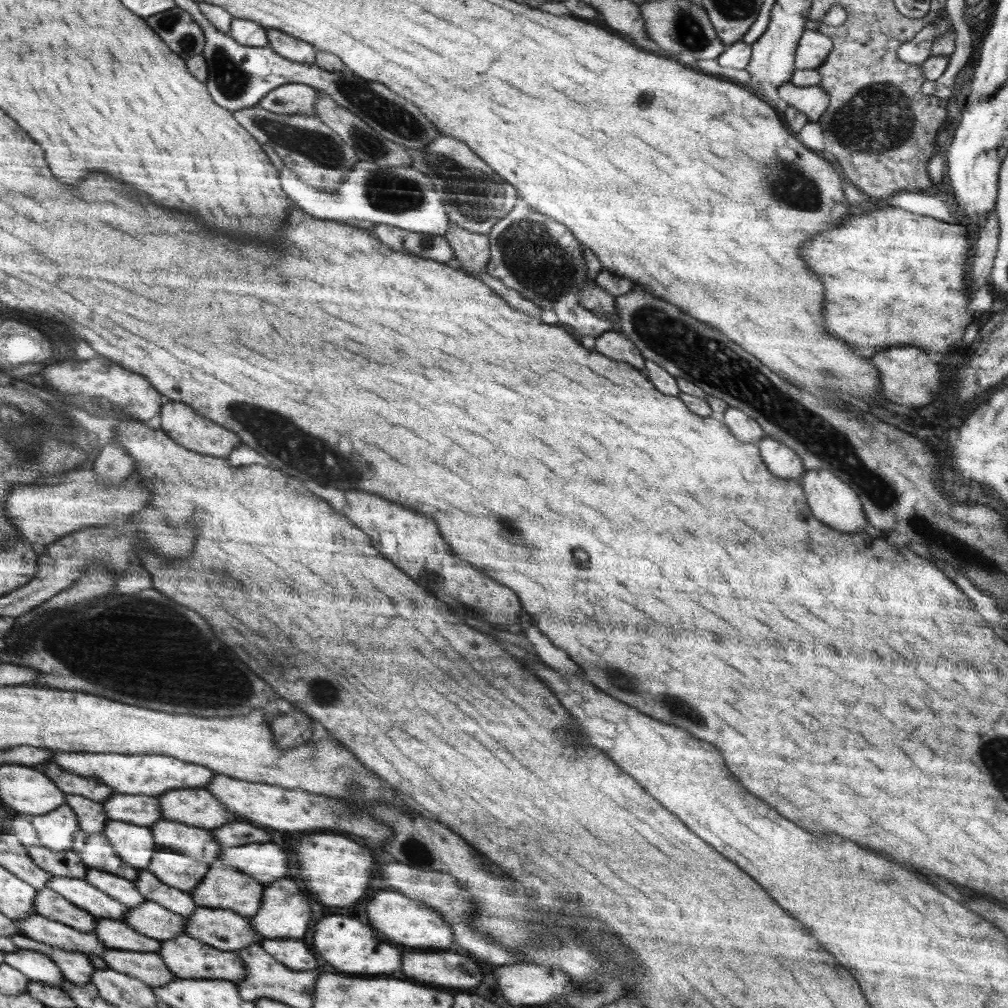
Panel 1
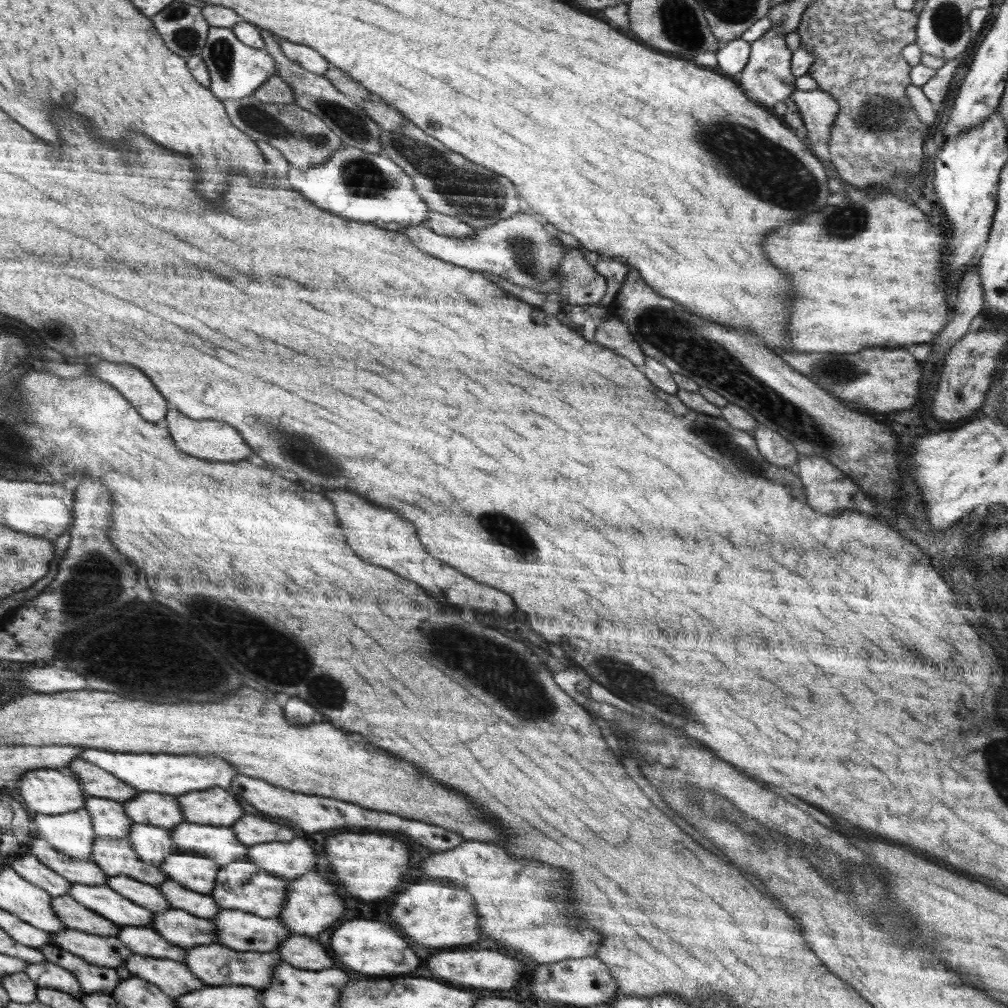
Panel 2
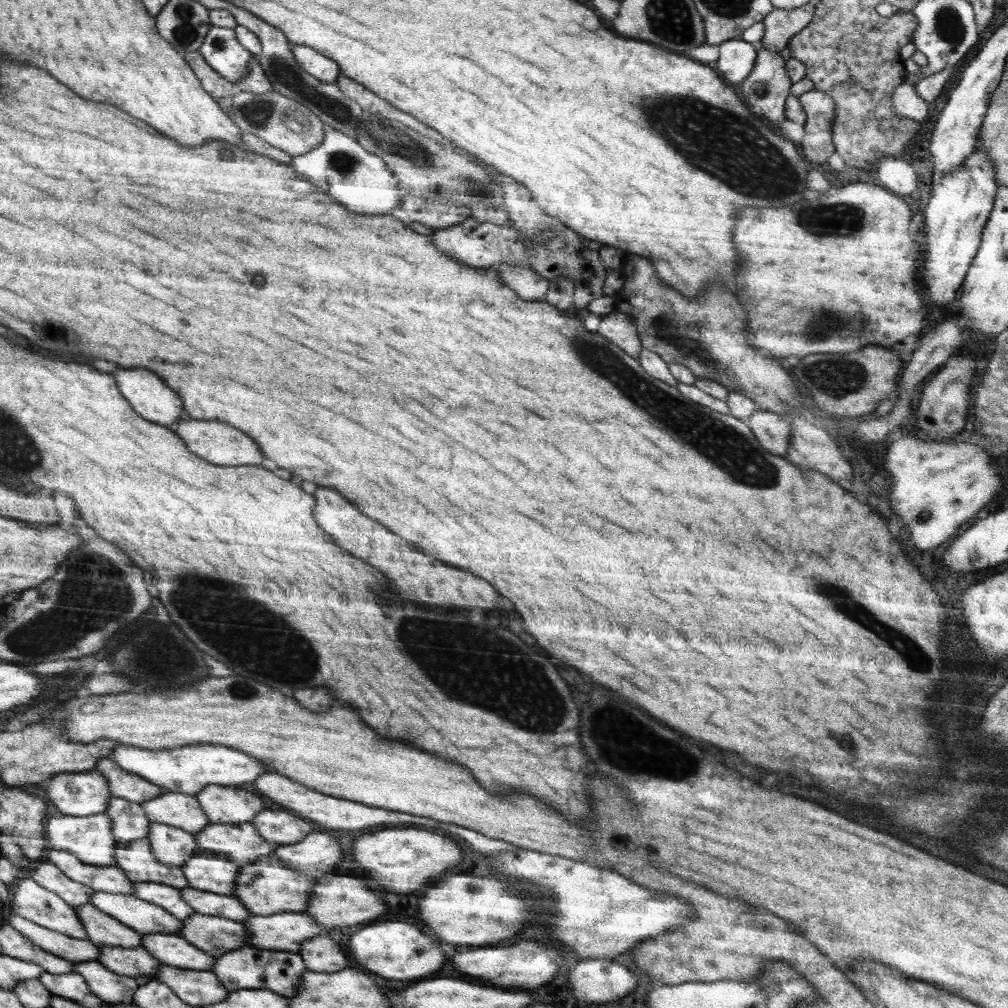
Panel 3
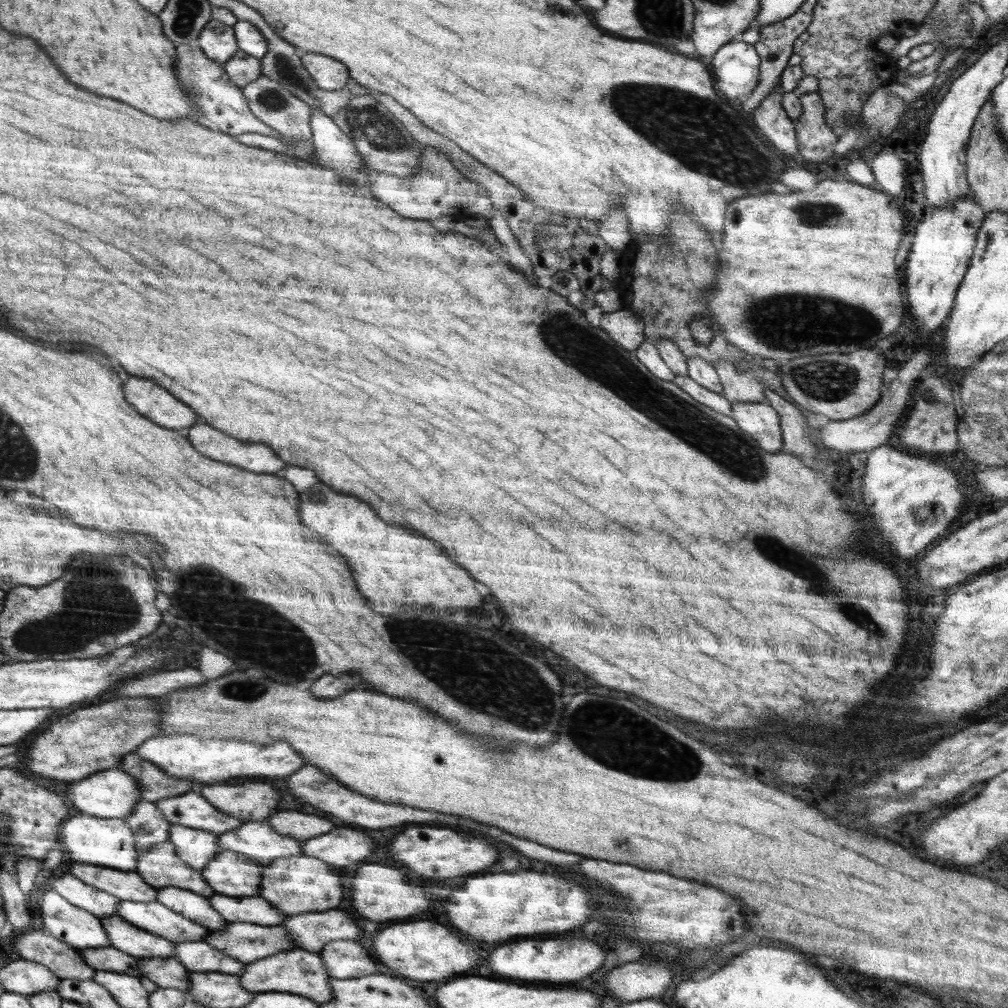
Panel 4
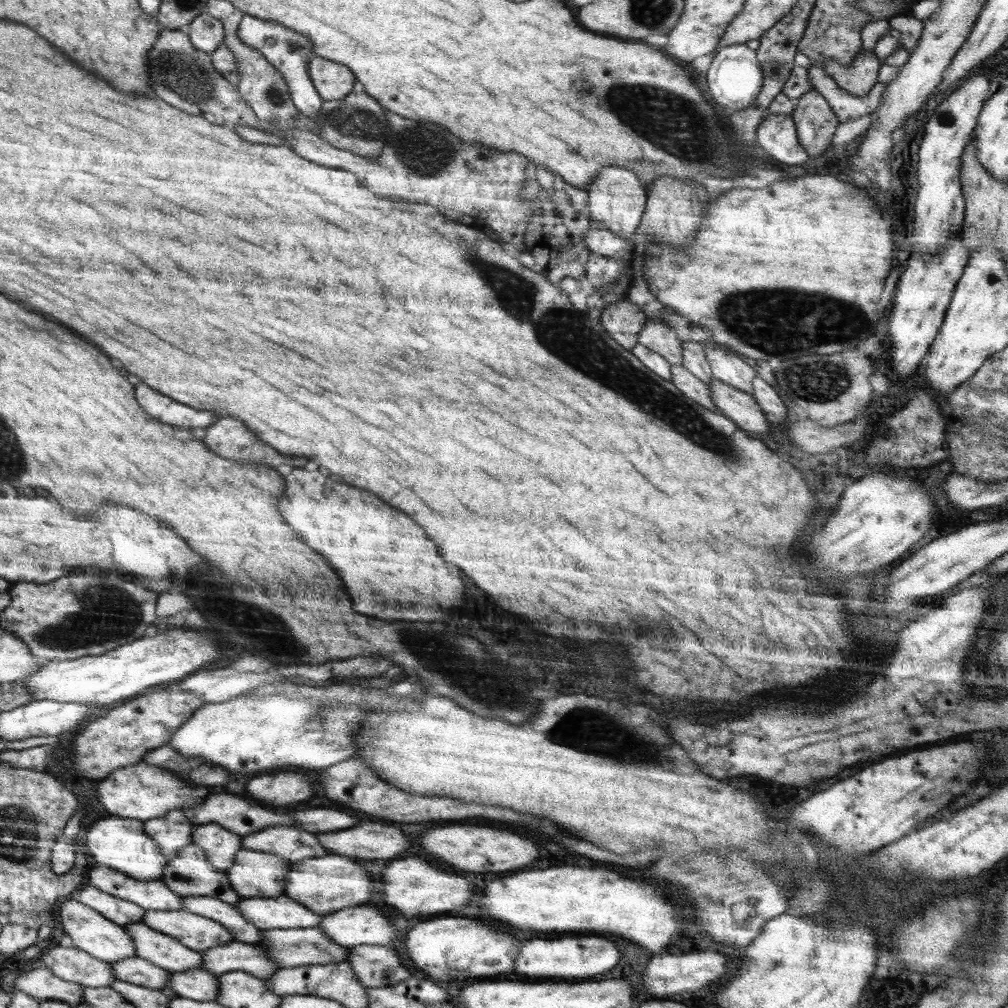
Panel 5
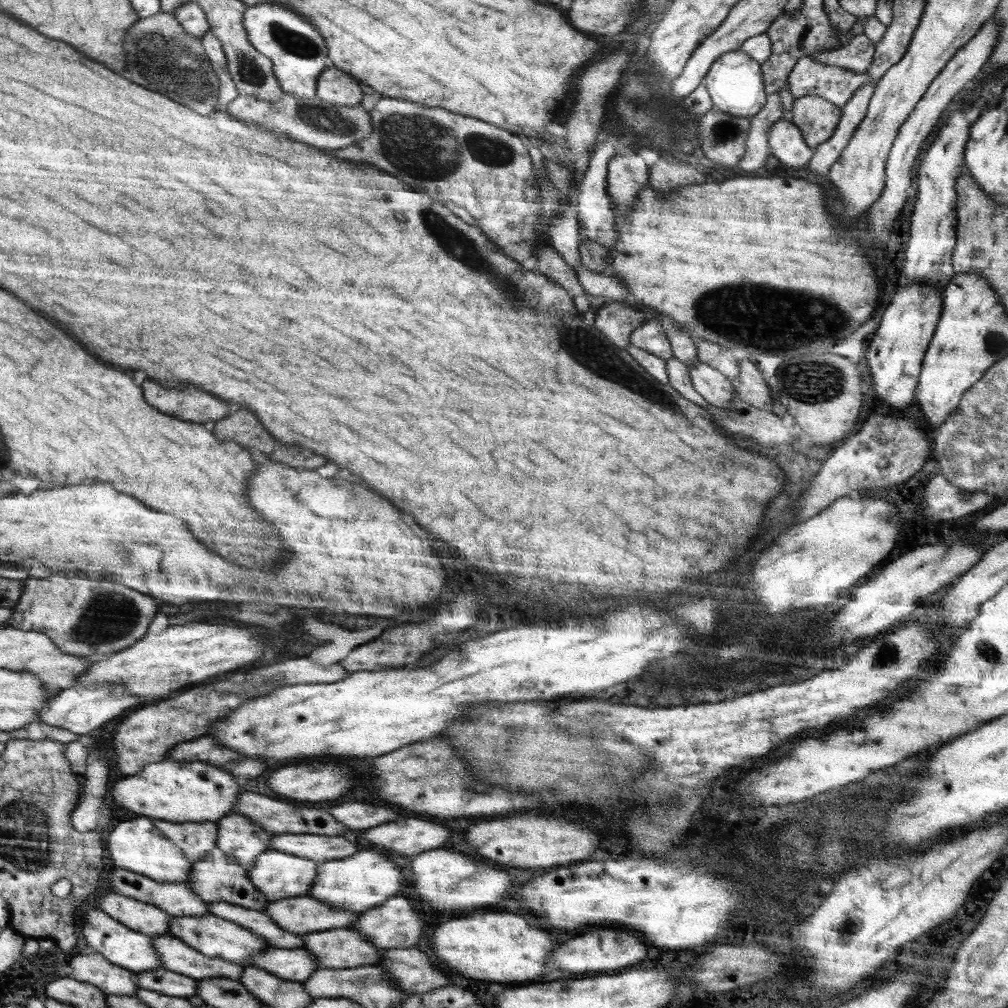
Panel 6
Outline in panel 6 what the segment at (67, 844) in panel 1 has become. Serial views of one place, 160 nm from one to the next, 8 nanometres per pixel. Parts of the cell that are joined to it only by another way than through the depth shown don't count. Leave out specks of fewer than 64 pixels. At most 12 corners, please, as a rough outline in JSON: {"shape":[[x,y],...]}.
{"shape":[[151,817],[108,832],[114,868],[184,883],[194,862]]}

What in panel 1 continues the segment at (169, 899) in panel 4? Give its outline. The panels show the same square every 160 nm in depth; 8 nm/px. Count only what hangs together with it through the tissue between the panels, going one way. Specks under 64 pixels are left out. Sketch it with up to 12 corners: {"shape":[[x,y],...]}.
{"shape":[[88,868],[84,879],[132,908],[147,901],[127,878]]}

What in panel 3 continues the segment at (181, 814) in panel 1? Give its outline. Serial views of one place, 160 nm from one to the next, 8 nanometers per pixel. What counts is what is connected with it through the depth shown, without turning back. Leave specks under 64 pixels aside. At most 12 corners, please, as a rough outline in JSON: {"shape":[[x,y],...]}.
{"shape":[[236,787],[196,795],[212,824],[252,822],[264,802]]}

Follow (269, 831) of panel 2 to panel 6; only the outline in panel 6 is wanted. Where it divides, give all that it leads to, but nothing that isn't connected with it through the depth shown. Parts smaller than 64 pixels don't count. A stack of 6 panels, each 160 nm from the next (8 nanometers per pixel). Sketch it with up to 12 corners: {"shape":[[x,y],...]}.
{"shape":[[346,802],[332,808],[352,830],[394,822],[404,811],[388,804]]}

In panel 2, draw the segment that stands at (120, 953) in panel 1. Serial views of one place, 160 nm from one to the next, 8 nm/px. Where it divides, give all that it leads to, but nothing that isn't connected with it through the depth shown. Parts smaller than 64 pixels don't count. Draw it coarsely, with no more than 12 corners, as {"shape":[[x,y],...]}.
{"shape":[[132,953],[125,967],[174,999],[206,986],[180,961]]}

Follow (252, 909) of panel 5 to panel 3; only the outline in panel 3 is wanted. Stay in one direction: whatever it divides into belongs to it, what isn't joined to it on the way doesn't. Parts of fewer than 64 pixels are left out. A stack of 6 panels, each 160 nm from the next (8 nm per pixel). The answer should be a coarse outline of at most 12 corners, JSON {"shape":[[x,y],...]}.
{"shape":[[179,889],[202,915],[242,922],[254,913],[234,896],[204,889]]}

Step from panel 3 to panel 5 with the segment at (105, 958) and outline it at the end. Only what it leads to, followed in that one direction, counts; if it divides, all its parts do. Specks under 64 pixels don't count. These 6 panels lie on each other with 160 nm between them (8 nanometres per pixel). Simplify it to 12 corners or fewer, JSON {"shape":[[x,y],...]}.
{"shape":[[207,970],[172,973],[180,997],[214,1001],[218,975]]}

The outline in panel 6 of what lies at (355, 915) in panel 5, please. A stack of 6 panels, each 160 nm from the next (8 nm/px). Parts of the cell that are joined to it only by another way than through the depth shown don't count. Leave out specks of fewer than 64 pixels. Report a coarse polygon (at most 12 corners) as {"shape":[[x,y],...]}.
{"shape":[[398,894],[348,927],[379,948],[414,946],[426,922]]}

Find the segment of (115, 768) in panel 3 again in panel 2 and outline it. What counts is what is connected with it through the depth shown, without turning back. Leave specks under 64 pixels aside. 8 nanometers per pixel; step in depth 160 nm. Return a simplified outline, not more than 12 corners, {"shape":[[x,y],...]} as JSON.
{"shape":[[76,759],[76,774],[90,798],[124,802],[136,788],[96,764]]}

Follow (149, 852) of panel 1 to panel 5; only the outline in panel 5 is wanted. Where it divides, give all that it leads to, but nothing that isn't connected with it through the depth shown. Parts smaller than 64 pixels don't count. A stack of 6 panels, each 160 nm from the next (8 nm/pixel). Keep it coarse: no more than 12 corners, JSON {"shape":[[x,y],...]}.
{"shape":[[218,823],[196,825],[212,865],[234,866],[244,839]]}

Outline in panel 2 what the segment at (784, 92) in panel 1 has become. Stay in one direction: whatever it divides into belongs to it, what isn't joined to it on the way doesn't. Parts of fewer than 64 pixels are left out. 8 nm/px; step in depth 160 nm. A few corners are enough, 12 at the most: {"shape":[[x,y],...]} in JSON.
{"shape":[[818,88],[795,90],[808,144],[829,142],[839,102]]}

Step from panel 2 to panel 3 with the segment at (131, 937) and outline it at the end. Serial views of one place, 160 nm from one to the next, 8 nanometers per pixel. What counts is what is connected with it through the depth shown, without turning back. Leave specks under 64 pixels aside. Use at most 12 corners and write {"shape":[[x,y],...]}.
{"shape":[[148,933],[148,954],[183,969],[211,970],[215,956],[179,934]]}

